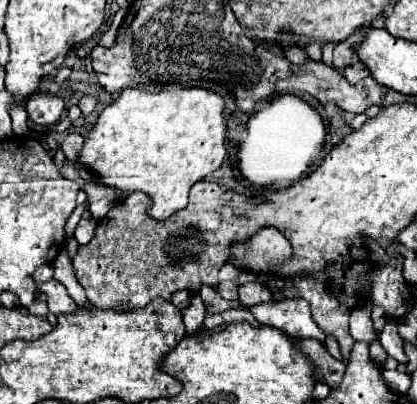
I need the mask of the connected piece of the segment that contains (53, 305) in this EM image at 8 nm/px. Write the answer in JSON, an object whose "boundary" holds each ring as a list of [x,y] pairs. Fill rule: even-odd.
{"boundary":[[[56,279],[48,281],[46,285],[38,285],[38,293],[42,293],[42,297],[46,297],[46,303],[54,315],[72,313],[76,309],[74,299],[68,295],[66,287]]]}

